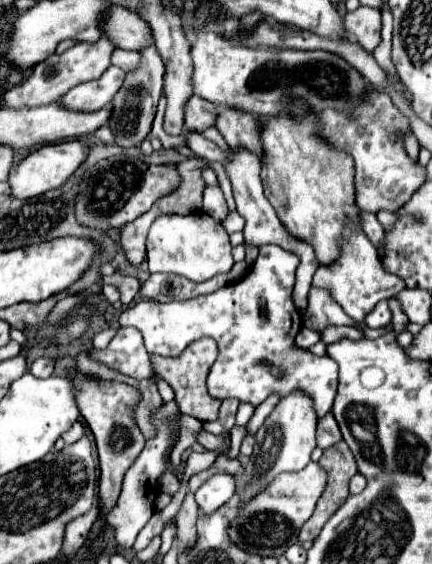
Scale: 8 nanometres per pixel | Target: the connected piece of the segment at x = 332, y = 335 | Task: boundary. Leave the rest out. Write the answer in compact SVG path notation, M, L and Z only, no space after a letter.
M329 326L329 328L321 330L321 340L325 344L331 344L331 342L337 342L337 340L343 340L343 338L361 340L363 332L357 330L357 328L353 328L353 326Z

